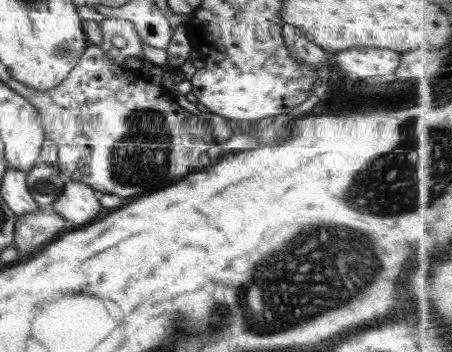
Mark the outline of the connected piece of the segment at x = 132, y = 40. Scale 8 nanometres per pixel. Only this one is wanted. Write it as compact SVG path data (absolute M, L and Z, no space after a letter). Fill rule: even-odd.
M107 17L99 24L102 29L100 48L106 52L112 64L126 67L126 58L134 56L143 60L142 39L136 33L134 23L118 17Z

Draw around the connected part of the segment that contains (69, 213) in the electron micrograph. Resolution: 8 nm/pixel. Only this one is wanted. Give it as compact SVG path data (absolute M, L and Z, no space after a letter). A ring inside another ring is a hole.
M67 181L62 195L50 206L58 212L70 226L86 226L94 222L102 210L100 202L94 195L93 188L82 182Z

